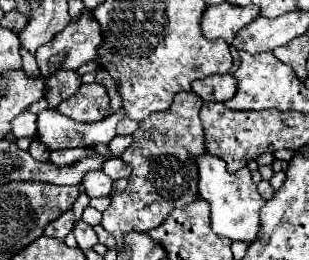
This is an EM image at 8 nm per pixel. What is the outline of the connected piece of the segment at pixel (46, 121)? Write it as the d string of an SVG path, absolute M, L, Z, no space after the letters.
M55 109L41 111L37 117L39 139L51 149L65 147L95 147L99 143L109 145L109 141L117 135L115 127L125 117L125 111L117 111L103 119L101 123L73 123L69 117L61 115Z

